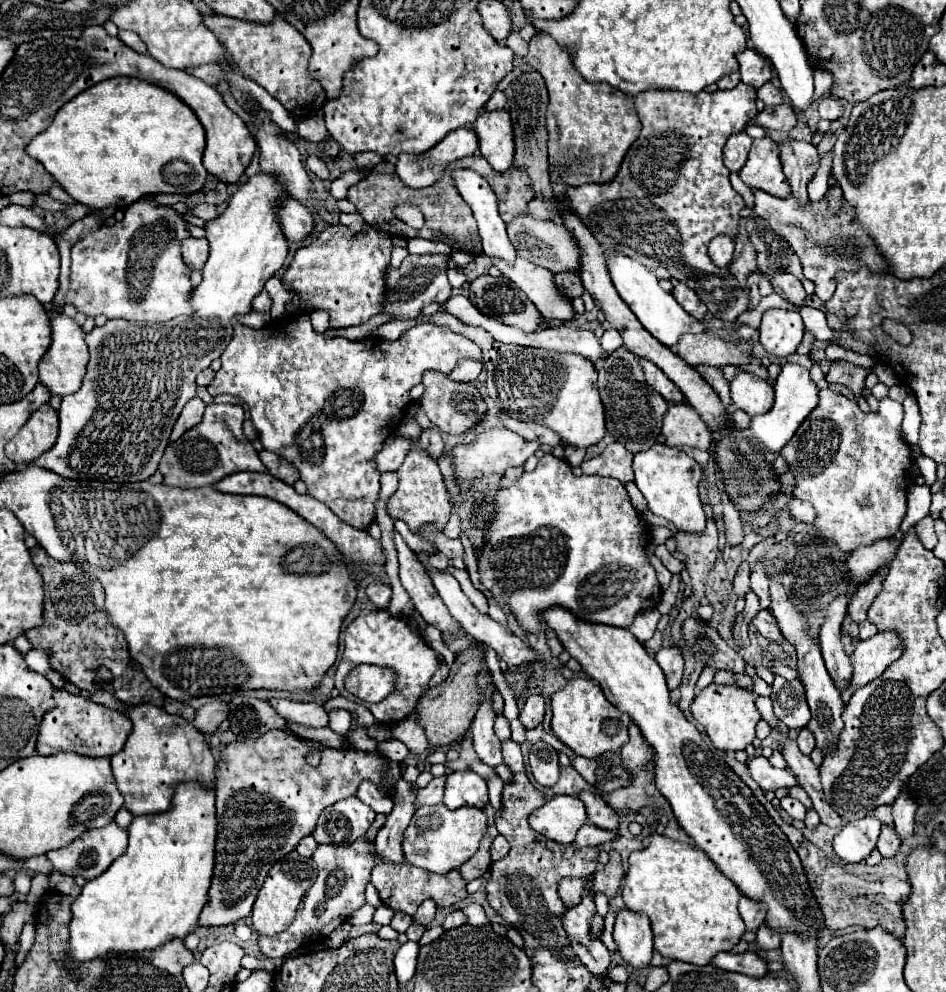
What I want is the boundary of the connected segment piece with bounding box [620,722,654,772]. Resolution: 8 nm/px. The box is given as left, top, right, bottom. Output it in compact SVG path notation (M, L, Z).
M630 724L630 740L622 746L620 750L620 758L626 770L634 772L638 766L652 762L654 752L648 748L648 742L644 740L640 728L636 728L636 724Z

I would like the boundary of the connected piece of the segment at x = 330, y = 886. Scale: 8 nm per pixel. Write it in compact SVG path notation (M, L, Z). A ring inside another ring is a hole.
M360 838L350 846L318 846L312 860L318 866L318 878L312 884L312 888L304 894L302 906L298 908L294 922L276 936L258 938L260 952L268 958L282 958L298 948L326 940L330 932L344 924L354 910L364 906L364 888L370 882L370 872L376 864L372 846L366 838Z

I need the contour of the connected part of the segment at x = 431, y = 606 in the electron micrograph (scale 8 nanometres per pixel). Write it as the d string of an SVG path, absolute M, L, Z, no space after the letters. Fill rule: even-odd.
M400 534L394 536L398 558L400 558L400 582L410 594L416 610L422 614L422 618L444 632L456 632L456 628L462 628L448 612L446 604L438 596L426 568L420 564L416 554L408 548L408 544L402 540Z

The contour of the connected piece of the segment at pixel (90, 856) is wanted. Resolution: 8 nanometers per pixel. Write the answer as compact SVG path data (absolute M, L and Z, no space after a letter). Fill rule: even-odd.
M114 820L110 824L106 824L104 828L90 828L88 832L84 832L80 838L76 838L72 844L52 850L48 852L48 860L54 864L54 870L60 874L68 874L68 876L84 876L86 880L92 880L96 876L100 876L118 856L122 856L126 852L128 846L128 834L124 828L120 828Z

